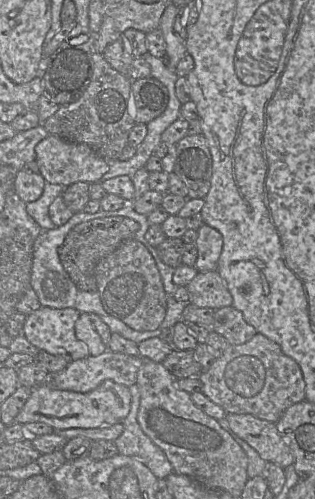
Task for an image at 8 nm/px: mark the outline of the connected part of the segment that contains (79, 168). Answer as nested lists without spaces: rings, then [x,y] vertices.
[[[52,134],[37,144],[35,152],[39,173],[51,184],[67,187],[76,182],[94,183],[109,170],[106,160],[86,144],[68,142]]]

